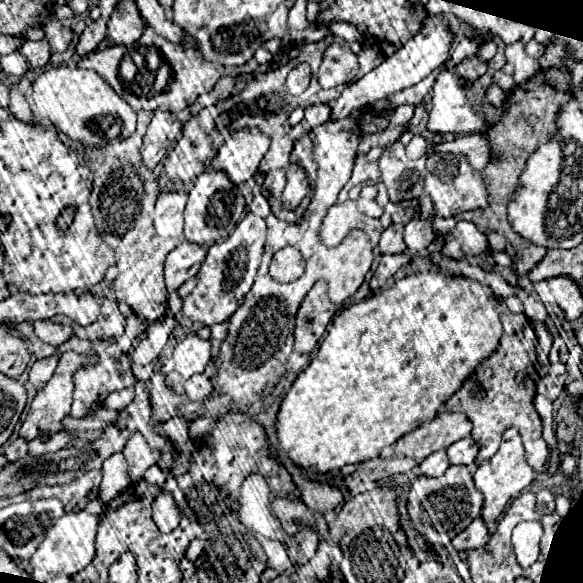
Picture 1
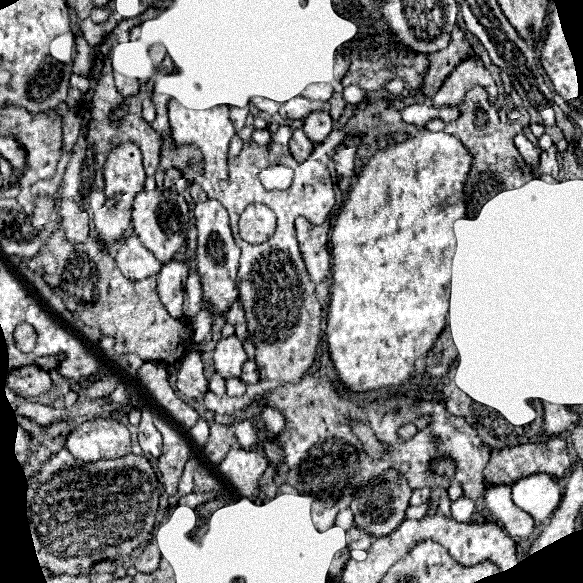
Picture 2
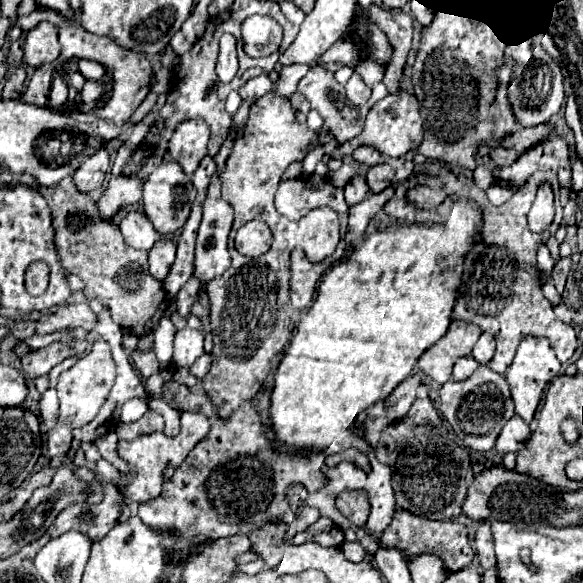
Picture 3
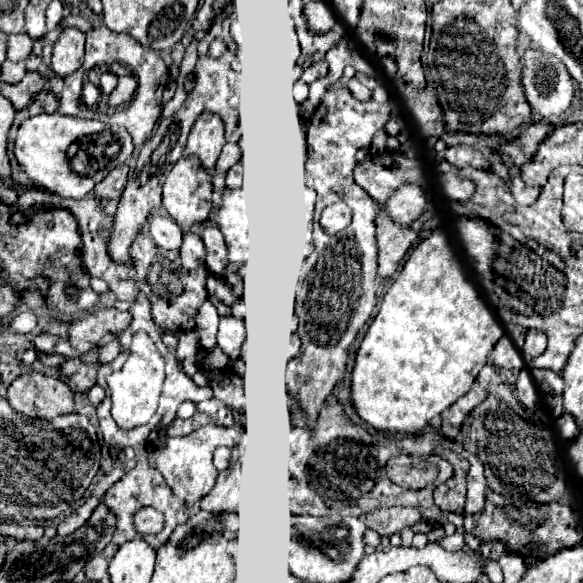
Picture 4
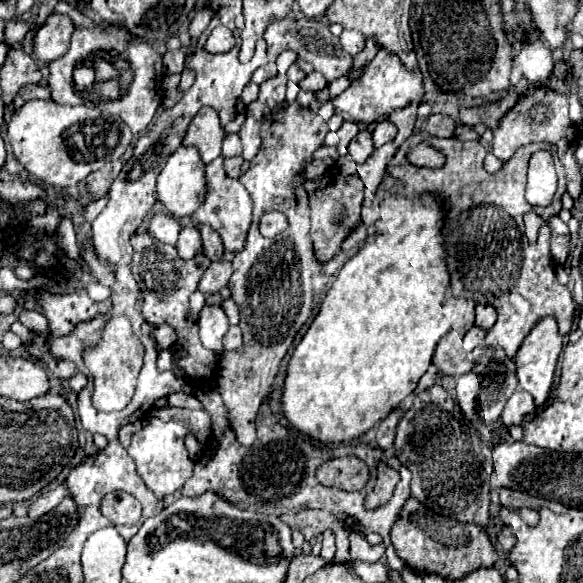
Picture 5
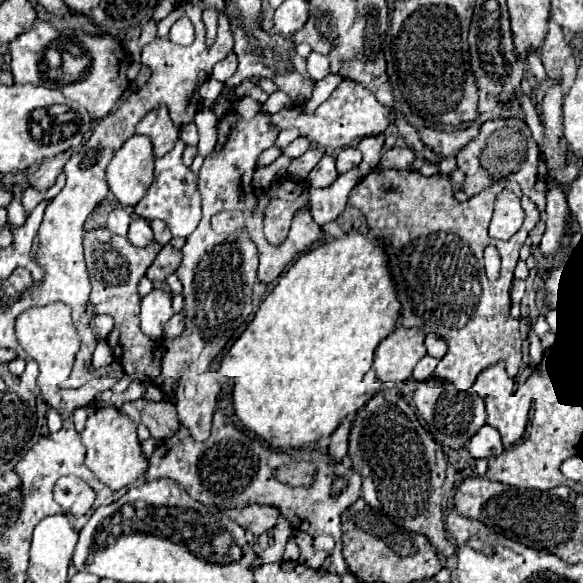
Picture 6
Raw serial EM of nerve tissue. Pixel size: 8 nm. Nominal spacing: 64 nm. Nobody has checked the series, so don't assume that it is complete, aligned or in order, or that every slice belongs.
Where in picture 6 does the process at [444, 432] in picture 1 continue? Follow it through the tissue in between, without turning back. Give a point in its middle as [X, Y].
[400, 351]

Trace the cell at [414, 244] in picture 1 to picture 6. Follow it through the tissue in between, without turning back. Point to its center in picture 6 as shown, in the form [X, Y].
[350, 157]

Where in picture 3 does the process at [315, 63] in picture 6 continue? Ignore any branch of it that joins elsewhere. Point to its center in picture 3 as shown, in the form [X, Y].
[356, 91]

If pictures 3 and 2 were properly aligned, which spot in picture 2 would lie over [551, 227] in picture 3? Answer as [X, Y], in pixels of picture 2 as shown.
[524, 124]

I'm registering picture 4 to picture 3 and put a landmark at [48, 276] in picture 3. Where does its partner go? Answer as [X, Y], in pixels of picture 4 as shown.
[84, 284]

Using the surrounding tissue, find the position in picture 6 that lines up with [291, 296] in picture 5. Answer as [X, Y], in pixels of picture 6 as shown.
[236, 293]

